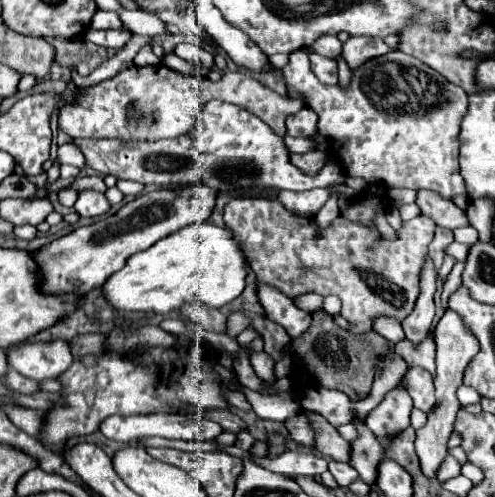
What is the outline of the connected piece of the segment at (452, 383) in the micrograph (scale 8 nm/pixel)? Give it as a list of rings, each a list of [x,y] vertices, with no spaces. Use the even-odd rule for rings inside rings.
[[[451,309],[445,311],[445,315],[441,317],[441,321],[435,327],[435,343],[437,343],[437,369],[435,369],[433,381],[435,381],[437,403],[431,409],[431,413],[427,413],[425,427],[417,429],[417,441],[415,441],[415,449],[417,449],[417,455],[421,459],[423,473],[429,477],[435,477],[437,467],[443,463],[443,459],[447,455],[447,441],[449,441],[451,431],[453,431],[455,415],[461,407],[461,403],[457,399],[457,389],[463,383],[463,369],[467,367],[471,357],[477,353],[477,339],[463,325],[461,317]]]

